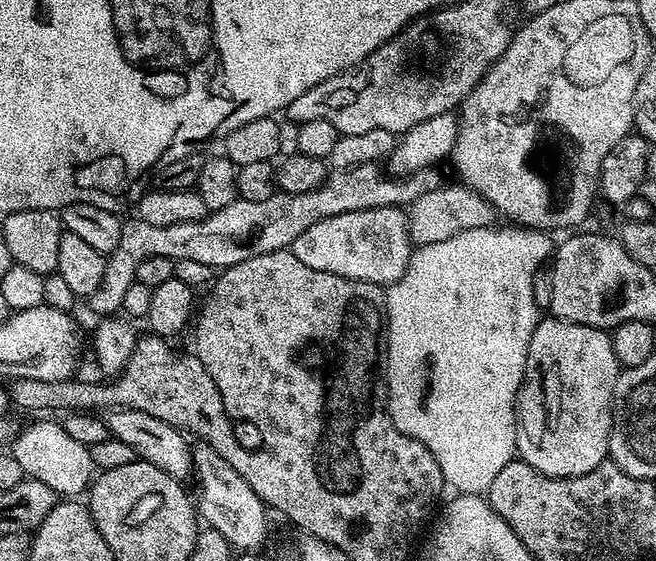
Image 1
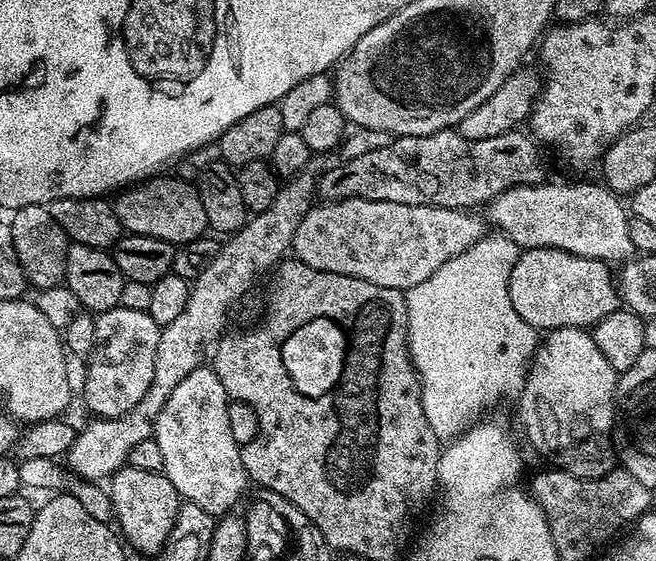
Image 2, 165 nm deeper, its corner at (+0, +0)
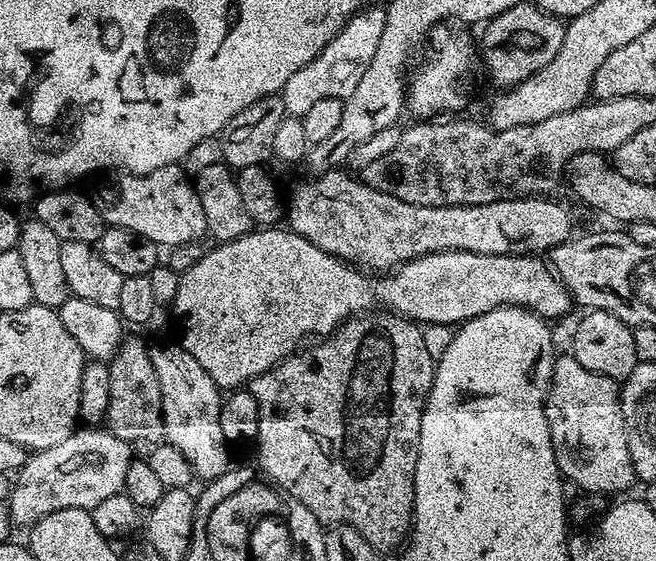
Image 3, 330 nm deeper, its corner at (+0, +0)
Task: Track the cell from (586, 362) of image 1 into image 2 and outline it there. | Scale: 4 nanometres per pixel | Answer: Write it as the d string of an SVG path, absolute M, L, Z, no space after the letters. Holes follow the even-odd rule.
M554 328L547 333L548 336L539 341L536 355L532 358L532 366L528 370L528 377L524 380L524 387L518 393L520 400L520 420L524 423L524 432L528 435L528 440L545 456L548 460L553 460L555 467L562 472L569 472L571 476L581 476L587 480L593 480L599 476L605 476L612 471L617 463L618 457L614 447L614 429L616 426L616 381L618 373L606 362L606 357L602 355L602 350L594 342L591 331L583 328Z

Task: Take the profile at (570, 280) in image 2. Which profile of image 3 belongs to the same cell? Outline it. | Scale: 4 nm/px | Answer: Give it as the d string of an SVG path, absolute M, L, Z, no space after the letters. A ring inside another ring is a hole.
M268 226L263 230L247 232L237 240L217 243L212 252L202 258L202 262L190 266L190 270L180 277L176 299L170 305L171 311L176 311L180 319L179 343L191 354L194 362L210 374L216 387L221 390L239 389L258 374L275 368L280 361L297 351L307 336L323 338L332 335L344 321L369 311L373 307L372 296L380 303L377 305L399 312L407 320L414 320L421 326L458 326L475 316L505 306L526 308L549 322L555 322L559 316L574 308L572 295L552 271L549 261L539 260L536 256L435 252L377 275L372 284L373 277L367 271L326 254L326 250L314 246L314 242L302 238L297 232L283 232L282 229L280 226Z

